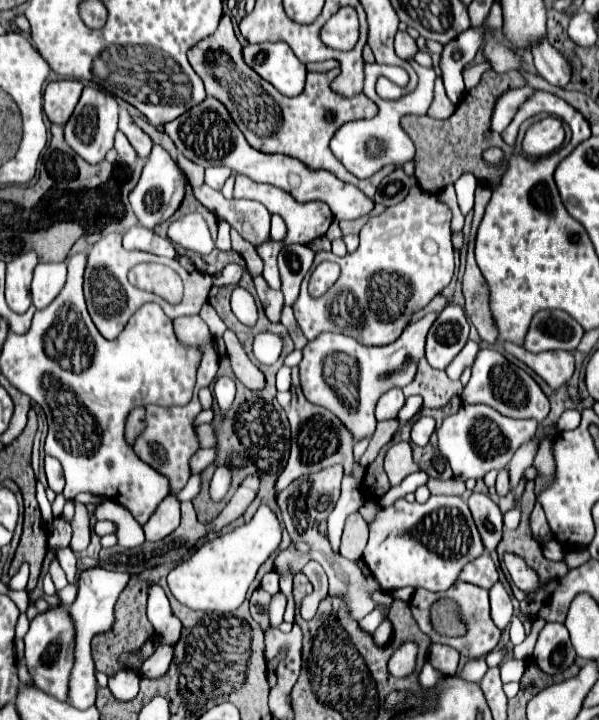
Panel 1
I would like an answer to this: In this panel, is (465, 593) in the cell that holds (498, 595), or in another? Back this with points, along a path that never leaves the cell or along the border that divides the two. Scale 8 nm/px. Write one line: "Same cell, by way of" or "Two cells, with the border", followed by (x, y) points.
Two cells, with the border (488, 591), (489, 607), (491, 608), (491, 617), (494, 621), (494, 624), (496, 624), (496, 626), (501, 631)

